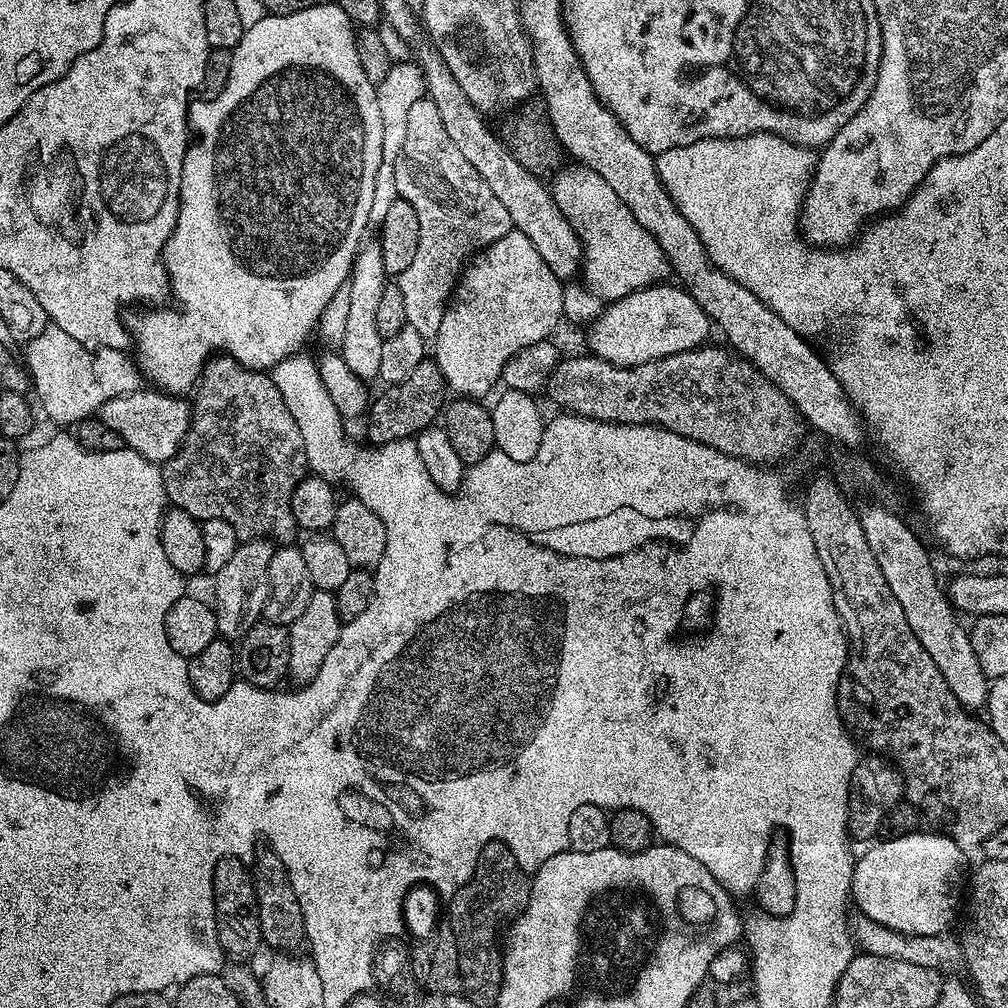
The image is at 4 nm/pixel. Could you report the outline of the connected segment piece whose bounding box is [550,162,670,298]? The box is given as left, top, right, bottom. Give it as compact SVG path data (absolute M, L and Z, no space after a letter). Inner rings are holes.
M584 164L569 165L555 173L550 191L558 210L562 210L580 240L584 286L602 293L604 298L619 298L630 290L661 283L667 277L664 275L669 275L670 265L659 242L630 214L622 198L606 186L599 174Z

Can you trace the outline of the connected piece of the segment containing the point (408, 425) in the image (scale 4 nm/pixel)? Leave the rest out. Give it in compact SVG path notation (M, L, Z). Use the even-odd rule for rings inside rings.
M426 358L418 362L418 367L401 384L389 384L383 389L380 397L373 399L368 405L366 421L368 420L368 440L372 446L389 444L395 440L407 440L415 437L424 428L433 427L432 420L441 415L445 407L444 395L449 395L450 389L444 380L442 370L435 359Z

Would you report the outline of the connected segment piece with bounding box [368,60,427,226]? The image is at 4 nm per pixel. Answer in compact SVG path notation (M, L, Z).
M417 61L393 63L389 74L376 87L378 98L378 110L382 117L382 162L379 163L378 178L375 179L374 202L371 203L369 223L379 226L386 218L391 203L399 199L397 194L397 182L395 181L394 166L402 152L403 143L407 135L407 114L414 103L425 97L427 88L424 75Z

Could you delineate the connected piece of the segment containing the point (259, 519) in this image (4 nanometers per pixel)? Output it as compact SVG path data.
M216 354L209 359L203 372L200 373L199 381L194 389L195 396L196 400L191 401L192 421L188 427L186 438L176 453L169 460L165 460L162 465L161 478L165 486L167 503L173 508L186 510L186 514L190 514L195 520L201 522L210 518L222 518L222 522L230 522L230 526L234 526L234 530L242 542L263 538L280 546L291 545L295 541L292 539L298 535L296 519L292 513L292 495L298 482L303 480L309 471L309 466L306 458L306 446L302 446L302 430L298 430L298 422L294 422L294 414L290 414L290 410L286 410L286 402L282 402L282 394L278 394L278 386L274 386L271 375L267 371L254 372L250 368L244 368L232 356Z

